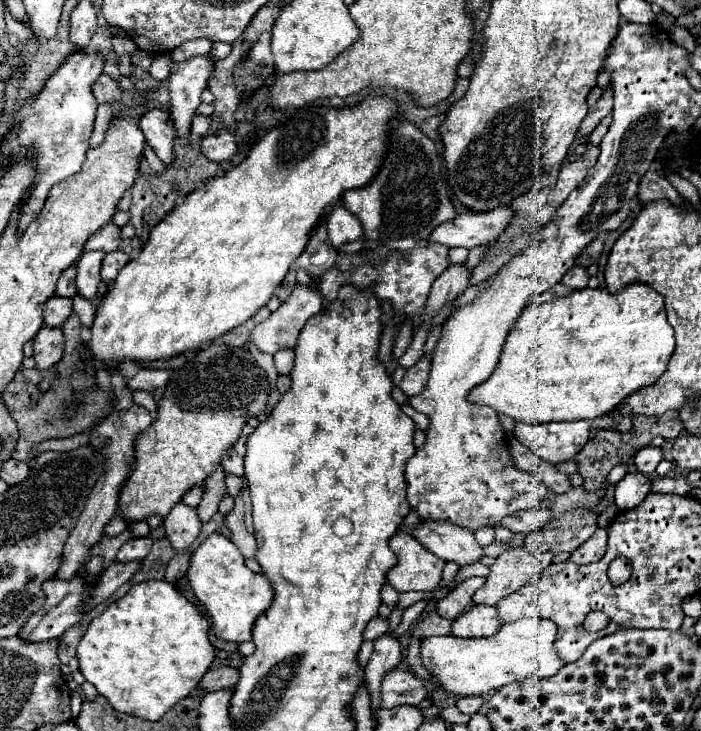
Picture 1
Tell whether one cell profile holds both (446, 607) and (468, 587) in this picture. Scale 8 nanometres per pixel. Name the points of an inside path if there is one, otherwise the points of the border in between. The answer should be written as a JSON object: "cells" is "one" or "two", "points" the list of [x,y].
{"cells":"one","points":[[461,589]]}

